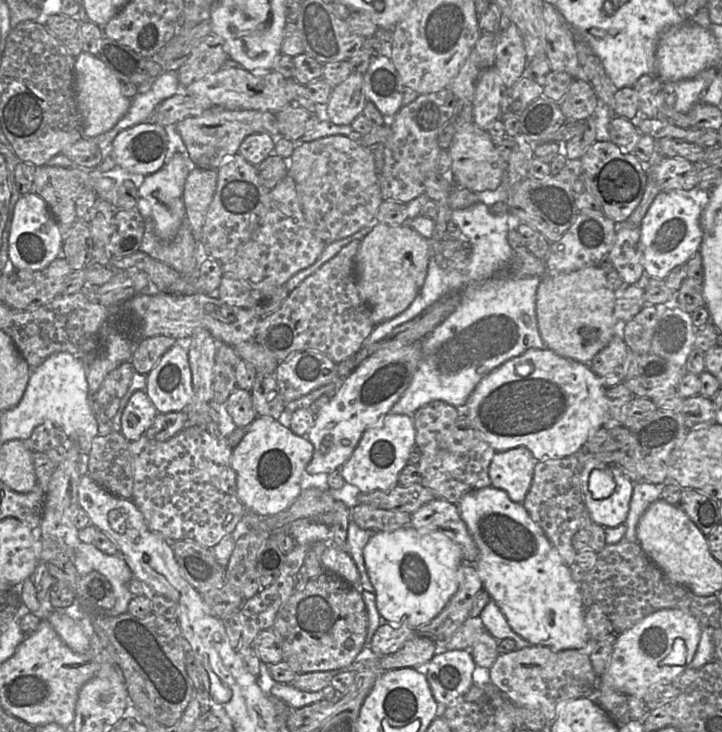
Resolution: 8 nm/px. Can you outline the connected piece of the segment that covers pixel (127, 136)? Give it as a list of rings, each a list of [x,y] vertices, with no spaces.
[[[145,121],[119,132],[112,143],[112,158],[123,170],[146,176],[165,165],[168,139],[165,127]]]

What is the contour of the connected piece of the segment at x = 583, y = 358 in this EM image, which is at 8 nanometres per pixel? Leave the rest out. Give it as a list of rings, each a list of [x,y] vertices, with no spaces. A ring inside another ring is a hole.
[[[597,266],[568,273],[547,273],[540,278],[536,293],[536,316],[541,339],[559,356],[590,364],[618,331],[614,305],[614,292],[606,274]]]

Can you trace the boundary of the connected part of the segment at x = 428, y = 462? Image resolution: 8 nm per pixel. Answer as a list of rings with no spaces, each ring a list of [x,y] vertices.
[[[441,400],[429,402],[420,407],[413,415],[415,444],[421,451],[417,465],[422,476],[422,485],[429,489],[434,499],[443,499],[458,505],[468,493],[491,485],[489,467],[495,451],[479,434],[468,425],[468,419],[458,416],[455,406]]]

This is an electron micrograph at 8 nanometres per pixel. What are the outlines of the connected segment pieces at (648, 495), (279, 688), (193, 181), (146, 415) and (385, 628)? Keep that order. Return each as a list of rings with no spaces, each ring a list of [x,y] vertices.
[[[645,481],[634,484],[629,504],[629,511],[625,521],[626,532],[623,541],[637,541],[637,526],[645,510],[660,499],[661,486]]]
[[[264,668],[264,673],[258,678],[262,691],[269,697],[275,697],[285,702],[290,708],[302,708],[314,702],[323,700],[323,692],[306,692],[296,687],[272,681],[268,673],[268,668]]]
[[[194,167],[186,178],[183,190],[186,217],[198,240],[200,266],[207,257],[202,241],[202,233],[206,214],[216,190],[217,173],[216,169]]]
[[[137,390],[129,399],[121,417],[121,433],[133,442],[145,435],[157,415],[145,390]]]
[[[385,622],[373,635],[370,648],[376,655],[393,654],[414,636],[414,630],[407,625]]]

